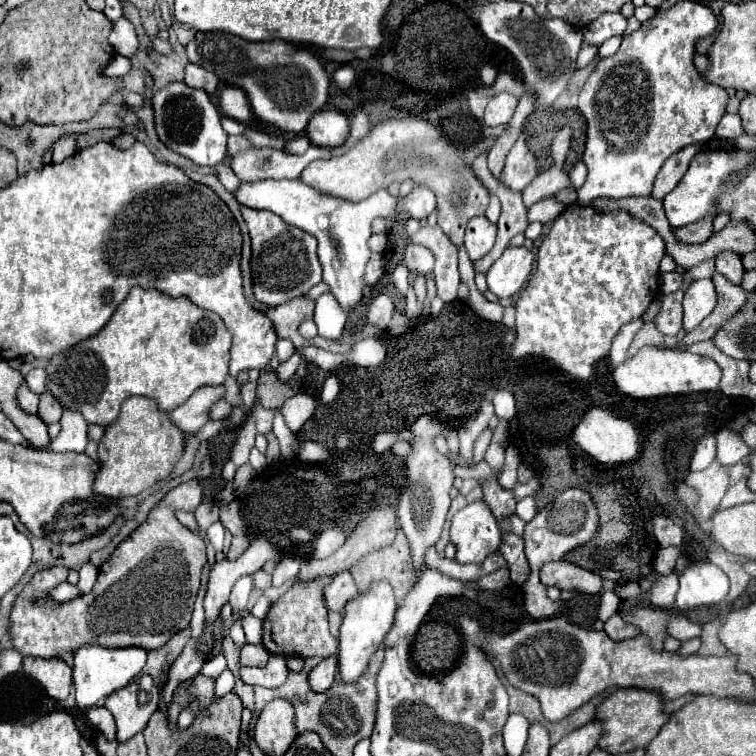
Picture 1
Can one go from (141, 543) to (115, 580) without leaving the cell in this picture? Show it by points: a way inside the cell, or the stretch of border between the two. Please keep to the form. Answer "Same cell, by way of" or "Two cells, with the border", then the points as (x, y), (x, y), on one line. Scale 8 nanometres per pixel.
Same cell, by way of (123, 561)

